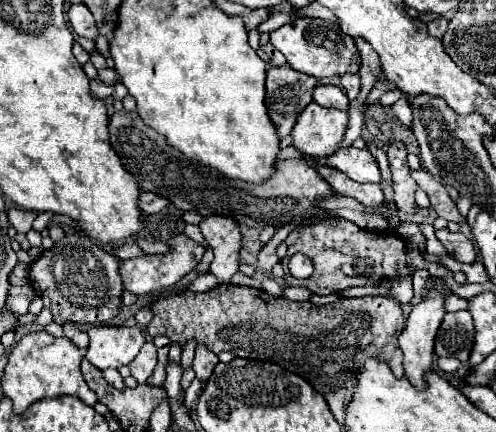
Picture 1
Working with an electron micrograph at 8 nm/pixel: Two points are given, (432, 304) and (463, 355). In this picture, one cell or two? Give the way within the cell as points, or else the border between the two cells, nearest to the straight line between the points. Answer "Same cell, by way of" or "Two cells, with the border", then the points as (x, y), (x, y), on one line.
Two cells, with the border (435, 358), (435, 335), (439, 330), (439, 325), (441, 325), (441, 321), (443, 320), (443, 317), (445, 316), (446, 312)

